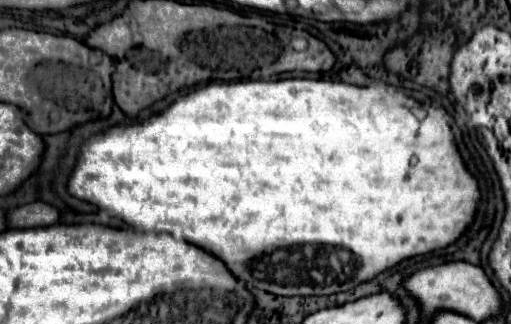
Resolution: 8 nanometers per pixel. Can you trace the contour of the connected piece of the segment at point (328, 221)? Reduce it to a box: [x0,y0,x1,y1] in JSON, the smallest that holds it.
[68,80,480,296]

